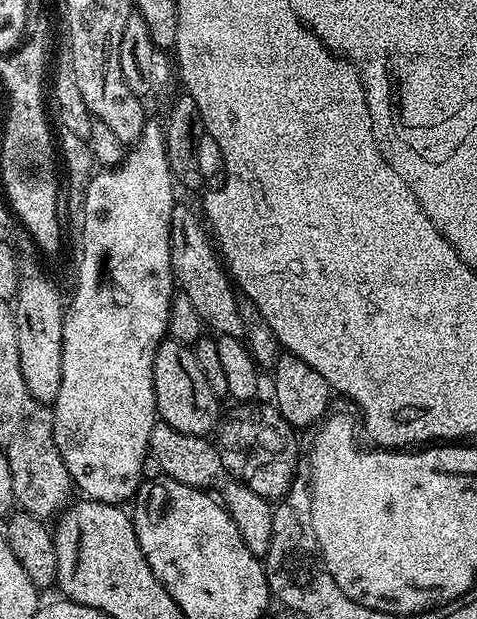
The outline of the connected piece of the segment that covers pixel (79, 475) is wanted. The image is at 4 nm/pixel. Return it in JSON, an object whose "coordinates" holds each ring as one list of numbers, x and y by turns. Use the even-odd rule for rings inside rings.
{"coordinates":[[149,120,146,121,143,132,138,136,136,142,128,147,125,159,118,166,94,173,85,193,85,212,83,221,80,223,80,225,82,224,81,263,77,266,77,291,74,292,70,302,68,299,63,320,63,380,59,380,59,396,55,396,51,409,53,411,55,448,59,448,59,456,63,456,63,464,67,464,67,470,73,478,74,487,80,493,82,490,85,493,82,495,94,502,125,504,125,501,128,503,136,495,137,487,143,481,141,469,143,468,143,460,149,453,151,432,159,421,155,388,153,387,153,361,155,360,155,352,167,337,169,309,175,293,173,269,171,268,171,248,169,247,169,225,171,224,171,212,175,205,173,190,175,191,175,183,173,173,169,171,169,161,165,151,165,131,160,121]]}

